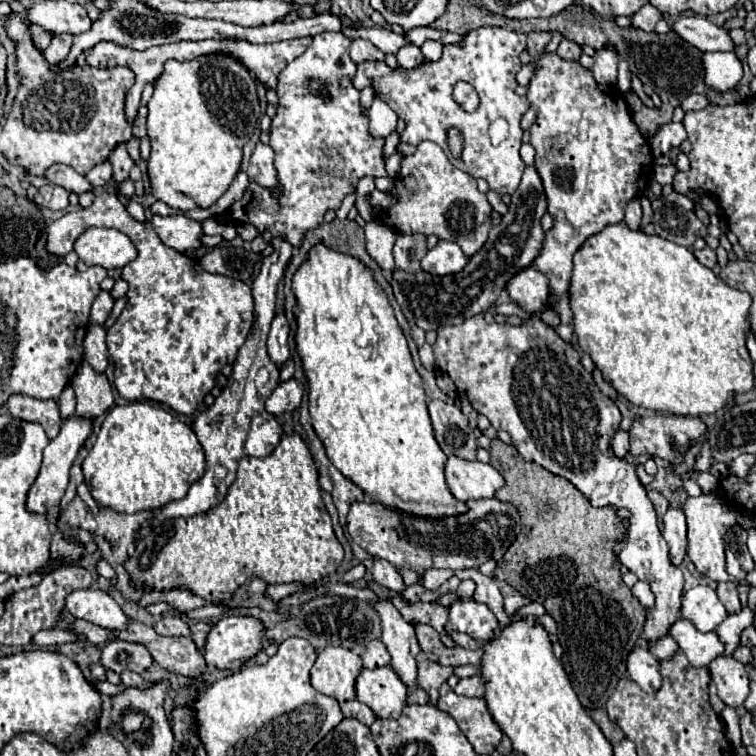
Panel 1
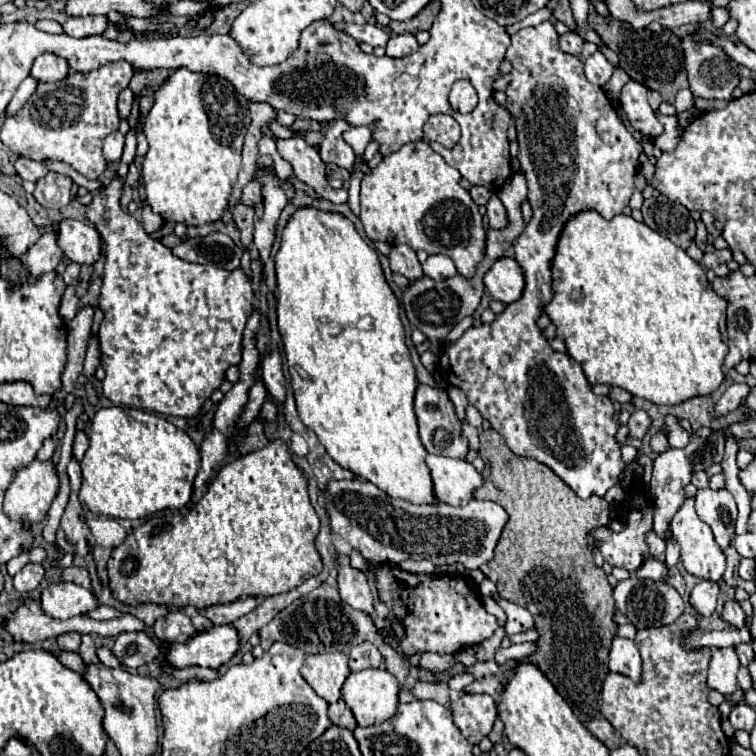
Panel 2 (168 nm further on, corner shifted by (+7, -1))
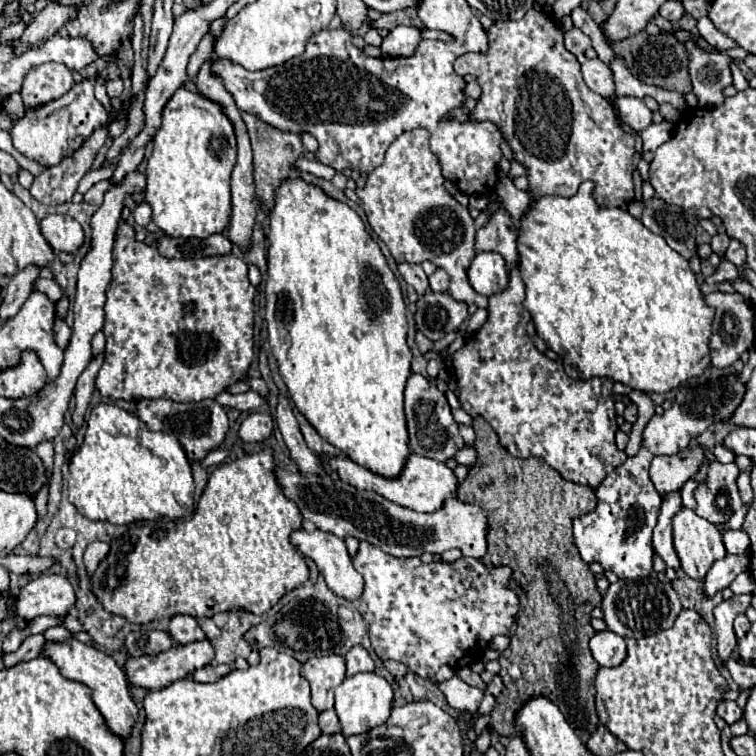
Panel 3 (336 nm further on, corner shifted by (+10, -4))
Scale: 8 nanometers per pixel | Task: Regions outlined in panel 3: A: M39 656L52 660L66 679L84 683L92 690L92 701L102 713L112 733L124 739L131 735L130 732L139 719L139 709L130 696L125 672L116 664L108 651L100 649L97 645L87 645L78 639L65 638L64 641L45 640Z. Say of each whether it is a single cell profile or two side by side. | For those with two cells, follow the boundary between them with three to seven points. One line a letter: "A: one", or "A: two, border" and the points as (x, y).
A: one

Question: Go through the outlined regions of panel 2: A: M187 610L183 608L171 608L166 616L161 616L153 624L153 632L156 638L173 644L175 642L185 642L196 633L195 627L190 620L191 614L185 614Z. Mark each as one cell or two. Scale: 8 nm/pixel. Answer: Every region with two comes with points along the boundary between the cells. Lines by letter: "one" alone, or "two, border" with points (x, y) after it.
A: one

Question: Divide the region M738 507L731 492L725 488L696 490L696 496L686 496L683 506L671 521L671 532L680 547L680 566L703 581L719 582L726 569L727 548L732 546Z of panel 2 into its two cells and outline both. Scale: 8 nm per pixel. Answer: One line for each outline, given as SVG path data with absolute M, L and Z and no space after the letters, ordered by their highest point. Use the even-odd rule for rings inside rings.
M725 488L696 490L696 512L699 518L711 527L715 542L725 553L732 546L735 524L738 518L738 507L731 492Z
M686 496L683 506L671 521L671 532L680 547L680 566L703 581L719 582L726 569L726 554L715 542L711 527L696 512L696 498Z

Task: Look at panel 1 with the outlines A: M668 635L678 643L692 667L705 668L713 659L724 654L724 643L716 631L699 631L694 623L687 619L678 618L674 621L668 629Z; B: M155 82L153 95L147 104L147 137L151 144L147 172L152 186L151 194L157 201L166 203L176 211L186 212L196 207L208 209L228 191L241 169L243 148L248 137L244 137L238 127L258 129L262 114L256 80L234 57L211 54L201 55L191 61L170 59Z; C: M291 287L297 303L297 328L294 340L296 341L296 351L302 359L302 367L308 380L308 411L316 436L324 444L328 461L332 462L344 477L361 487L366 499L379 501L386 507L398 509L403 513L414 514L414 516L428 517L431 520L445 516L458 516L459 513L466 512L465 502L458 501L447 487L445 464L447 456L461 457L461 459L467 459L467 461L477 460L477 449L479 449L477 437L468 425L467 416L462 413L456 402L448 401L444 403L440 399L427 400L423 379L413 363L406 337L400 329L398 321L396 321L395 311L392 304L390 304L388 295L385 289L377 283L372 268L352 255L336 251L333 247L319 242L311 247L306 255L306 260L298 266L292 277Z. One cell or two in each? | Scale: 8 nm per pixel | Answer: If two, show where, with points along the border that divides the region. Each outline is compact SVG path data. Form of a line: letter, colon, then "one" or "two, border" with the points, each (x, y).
A: one
B: one
C: two, border (428, 401), (426, 408), (433, 429), (433, 437), (447, 455)

